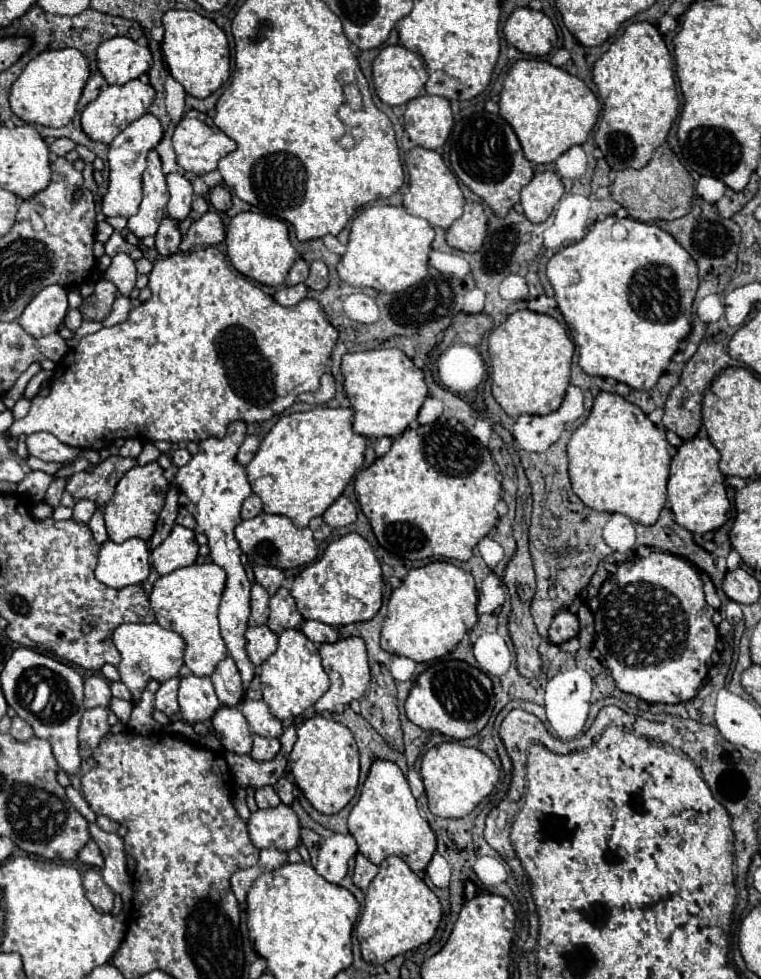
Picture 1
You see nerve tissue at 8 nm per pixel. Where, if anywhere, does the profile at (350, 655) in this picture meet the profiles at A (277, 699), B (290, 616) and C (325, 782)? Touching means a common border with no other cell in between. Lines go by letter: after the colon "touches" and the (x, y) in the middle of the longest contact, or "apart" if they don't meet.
A: touches (326, 673)
B: apart
C: touches (321, 713)

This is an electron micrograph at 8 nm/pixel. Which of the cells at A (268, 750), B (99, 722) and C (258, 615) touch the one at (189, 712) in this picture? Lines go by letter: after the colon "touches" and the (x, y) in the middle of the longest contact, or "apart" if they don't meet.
A: apart
B: apart
C: apart

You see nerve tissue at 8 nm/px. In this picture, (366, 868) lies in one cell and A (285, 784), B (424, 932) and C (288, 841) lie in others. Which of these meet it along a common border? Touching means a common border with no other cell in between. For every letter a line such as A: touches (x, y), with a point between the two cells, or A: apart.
A: apart
B: touches (372, 878)
C: apart

